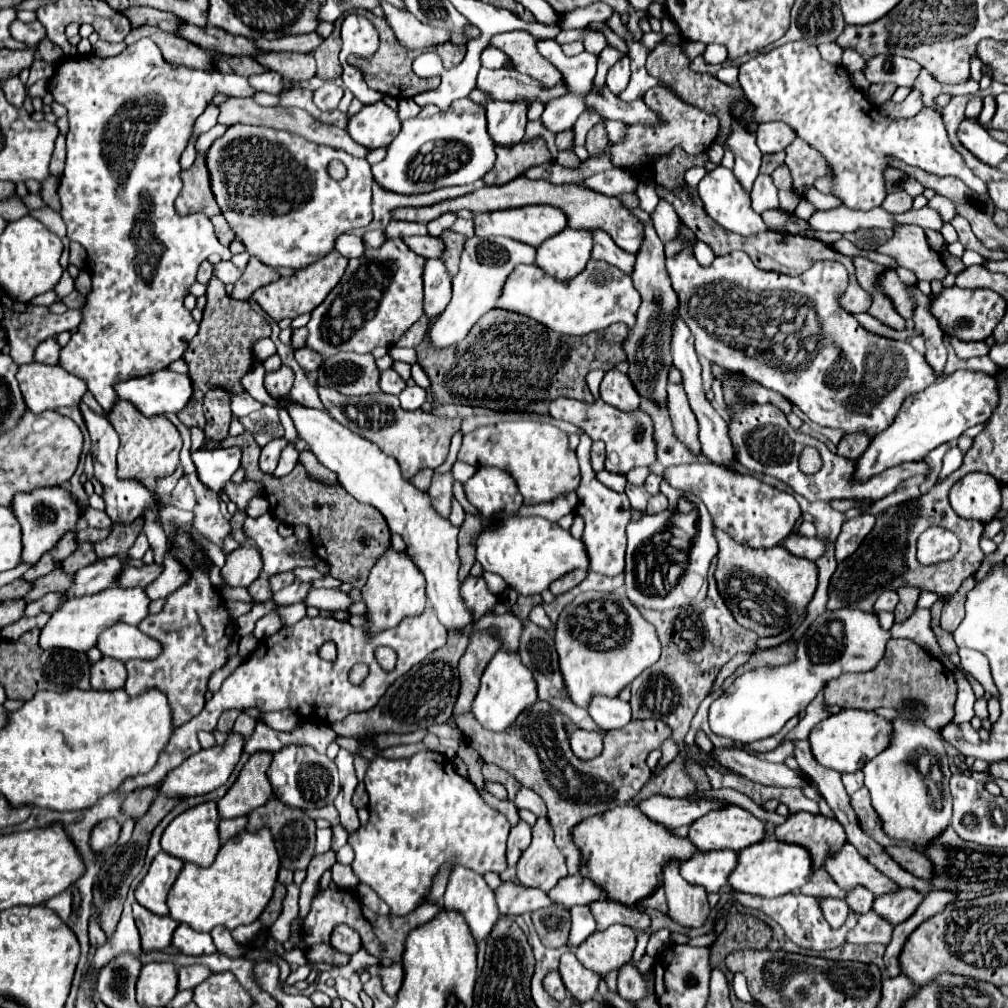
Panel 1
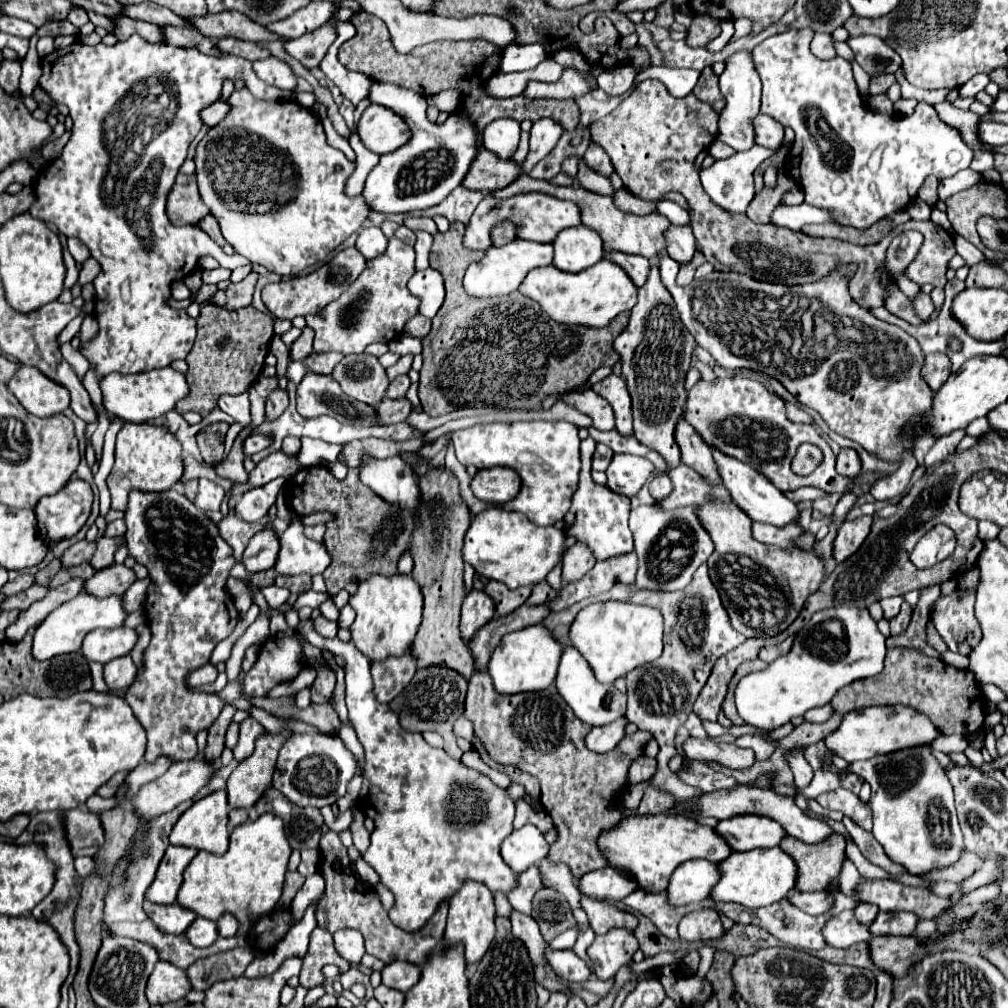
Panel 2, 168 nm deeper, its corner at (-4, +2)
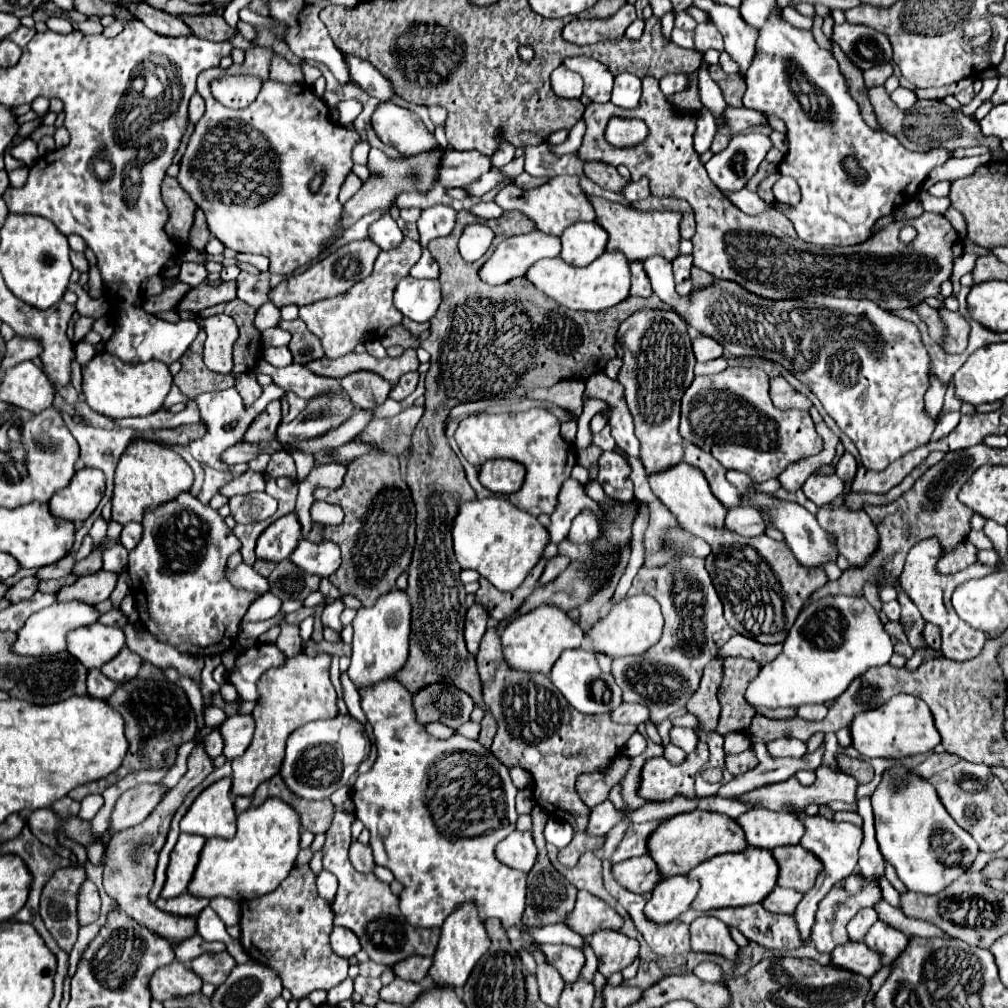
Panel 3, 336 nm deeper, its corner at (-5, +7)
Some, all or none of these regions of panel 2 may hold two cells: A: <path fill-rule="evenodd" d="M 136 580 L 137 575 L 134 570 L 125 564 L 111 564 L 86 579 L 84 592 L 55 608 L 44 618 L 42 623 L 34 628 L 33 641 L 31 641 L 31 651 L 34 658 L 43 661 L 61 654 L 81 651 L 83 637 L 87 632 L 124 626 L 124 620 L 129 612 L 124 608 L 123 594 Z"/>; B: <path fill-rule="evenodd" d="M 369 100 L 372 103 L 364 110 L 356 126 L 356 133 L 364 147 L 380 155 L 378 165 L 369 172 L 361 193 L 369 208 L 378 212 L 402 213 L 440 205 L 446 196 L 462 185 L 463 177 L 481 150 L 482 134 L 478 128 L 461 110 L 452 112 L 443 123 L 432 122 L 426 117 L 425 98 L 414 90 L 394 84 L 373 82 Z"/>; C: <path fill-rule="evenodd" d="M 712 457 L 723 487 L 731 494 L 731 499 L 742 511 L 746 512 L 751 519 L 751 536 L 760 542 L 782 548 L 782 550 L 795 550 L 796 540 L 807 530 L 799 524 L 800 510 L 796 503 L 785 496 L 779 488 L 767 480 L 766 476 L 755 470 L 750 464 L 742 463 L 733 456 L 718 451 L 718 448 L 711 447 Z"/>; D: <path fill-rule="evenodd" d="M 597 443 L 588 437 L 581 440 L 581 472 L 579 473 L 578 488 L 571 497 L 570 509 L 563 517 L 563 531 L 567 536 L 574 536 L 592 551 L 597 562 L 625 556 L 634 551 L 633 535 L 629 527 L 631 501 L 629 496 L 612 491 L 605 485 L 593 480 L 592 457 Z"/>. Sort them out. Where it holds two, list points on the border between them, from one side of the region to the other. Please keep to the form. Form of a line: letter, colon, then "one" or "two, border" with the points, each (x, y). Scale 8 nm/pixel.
A: two, border (84, 591), (98, 596), (122, 595)
B: two, border (372, 103), (385, 105), (399, 114), (410, 133), (407, 142), (380, 155)
C: two, border (752, 522), (759, 521), (774, 526), (786, 526), (791, 522), (798, 523)
D: one

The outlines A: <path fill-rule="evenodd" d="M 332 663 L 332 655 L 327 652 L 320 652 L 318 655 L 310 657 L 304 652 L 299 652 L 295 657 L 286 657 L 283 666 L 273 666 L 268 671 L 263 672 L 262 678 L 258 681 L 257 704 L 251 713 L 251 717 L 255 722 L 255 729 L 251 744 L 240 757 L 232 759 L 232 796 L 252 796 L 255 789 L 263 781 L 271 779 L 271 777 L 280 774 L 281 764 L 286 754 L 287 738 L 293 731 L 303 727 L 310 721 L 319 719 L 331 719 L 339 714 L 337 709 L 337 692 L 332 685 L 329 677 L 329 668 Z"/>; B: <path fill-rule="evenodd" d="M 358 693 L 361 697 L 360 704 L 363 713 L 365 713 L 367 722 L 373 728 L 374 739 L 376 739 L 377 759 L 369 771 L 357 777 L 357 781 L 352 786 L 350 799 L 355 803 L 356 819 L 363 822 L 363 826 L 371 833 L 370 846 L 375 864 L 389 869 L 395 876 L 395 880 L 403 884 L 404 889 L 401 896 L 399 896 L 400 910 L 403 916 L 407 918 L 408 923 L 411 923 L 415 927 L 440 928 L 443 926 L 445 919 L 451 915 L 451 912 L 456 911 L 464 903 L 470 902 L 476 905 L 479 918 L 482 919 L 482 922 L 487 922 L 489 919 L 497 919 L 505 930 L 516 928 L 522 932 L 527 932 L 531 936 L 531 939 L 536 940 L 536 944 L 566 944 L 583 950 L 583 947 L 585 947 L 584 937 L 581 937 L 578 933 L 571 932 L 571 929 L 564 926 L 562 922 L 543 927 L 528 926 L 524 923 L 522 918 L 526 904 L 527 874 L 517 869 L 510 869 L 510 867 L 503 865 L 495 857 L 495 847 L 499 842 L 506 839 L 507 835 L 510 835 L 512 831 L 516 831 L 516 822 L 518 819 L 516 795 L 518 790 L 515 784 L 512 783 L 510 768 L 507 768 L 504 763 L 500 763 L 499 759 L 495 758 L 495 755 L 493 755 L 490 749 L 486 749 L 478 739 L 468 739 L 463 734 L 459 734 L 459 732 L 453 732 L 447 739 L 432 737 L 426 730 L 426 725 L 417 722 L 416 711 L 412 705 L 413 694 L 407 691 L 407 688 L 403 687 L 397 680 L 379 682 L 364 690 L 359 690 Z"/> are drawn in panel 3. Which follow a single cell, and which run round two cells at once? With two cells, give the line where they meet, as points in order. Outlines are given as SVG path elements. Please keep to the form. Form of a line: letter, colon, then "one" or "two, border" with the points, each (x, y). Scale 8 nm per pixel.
A: one
B: one

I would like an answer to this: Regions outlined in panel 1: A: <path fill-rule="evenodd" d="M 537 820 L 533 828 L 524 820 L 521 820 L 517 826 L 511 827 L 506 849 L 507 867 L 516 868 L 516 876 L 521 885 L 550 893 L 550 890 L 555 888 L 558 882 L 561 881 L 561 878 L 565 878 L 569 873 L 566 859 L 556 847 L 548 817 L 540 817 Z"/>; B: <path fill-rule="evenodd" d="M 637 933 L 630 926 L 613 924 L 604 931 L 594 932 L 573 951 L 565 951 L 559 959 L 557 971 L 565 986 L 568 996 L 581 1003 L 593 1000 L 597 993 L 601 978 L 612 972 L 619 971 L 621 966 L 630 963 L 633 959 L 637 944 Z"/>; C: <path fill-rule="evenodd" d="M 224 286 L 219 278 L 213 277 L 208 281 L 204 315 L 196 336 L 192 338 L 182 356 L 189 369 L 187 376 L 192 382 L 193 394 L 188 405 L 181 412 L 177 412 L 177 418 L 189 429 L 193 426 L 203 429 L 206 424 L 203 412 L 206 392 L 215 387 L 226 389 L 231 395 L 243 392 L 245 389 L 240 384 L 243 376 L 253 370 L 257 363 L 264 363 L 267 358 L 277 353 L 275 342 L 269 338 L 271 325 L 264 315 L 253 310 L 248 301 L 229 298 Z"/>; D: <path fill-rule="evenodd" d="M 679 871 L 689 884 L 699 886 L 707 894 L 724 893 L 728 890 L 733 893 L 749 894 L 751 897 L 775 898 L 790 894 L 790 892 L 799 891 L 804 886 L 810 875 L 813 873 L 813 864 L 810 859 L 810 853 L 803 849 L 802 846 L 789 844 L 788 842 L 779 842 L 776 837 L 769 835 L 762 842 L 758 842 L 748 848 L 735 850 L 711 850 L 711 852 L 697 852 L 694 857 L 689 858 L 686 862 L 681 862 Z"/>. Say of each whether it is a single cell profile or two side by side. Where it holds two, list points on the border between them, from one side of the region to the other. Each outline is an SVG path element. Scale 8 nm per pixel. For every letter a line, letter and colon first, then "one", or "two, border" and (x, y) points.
A: two, border (533, 828), (531, 830), (531, 842), (521, 854), (516, 866)
B: two, border (573, 950), (573, 954), (585, 967), (601, 977)
C: two, border (268, 338), (263, 337), (252, 346), (252, 356), (256, 363)
D: two, border (738, 851), (736, 862), (726, 879), (728, 889)

